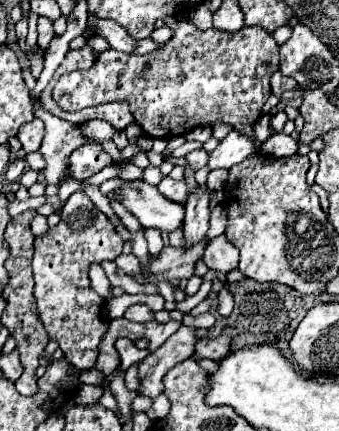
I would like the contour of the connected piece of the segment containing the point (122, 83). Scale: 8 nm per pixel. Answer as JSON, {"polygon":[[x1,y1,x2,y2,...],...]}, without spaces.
{"polygon":[[166,16,164,22,169,28,173,28,175,34,173,40,165,42,163,48,143,56,125,56,123,52,109,48,97,56,97,64,93,64,93,68,61,76,53,88,53,100,69,112,113,100,125,100,135,122,151,138,175,138,199,124,213,124,215,120,231,124,237,132,249,132,253,136,253,124,259,120,261,108,271,94,269,78,273,72,279,70,279,46,273,36,263,32,263,28,259,26,243,26,233,34,215,28,201,32,191,22,178,21,174,16]]}

